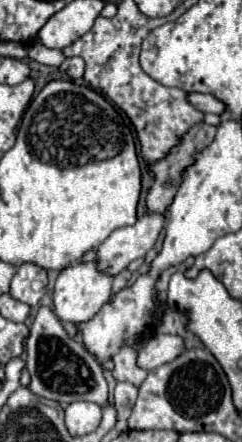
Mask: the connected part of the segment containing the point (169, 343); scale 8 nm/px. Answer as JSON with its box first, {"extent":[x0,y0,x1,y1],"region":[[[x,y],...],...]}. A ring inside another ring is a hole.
{"extent":[137,334,183,370],"region":[[[157,334],[151,338],[137,356],[137,366],[143,370],[155,370],[161,364],[175,360],[183,352],[183,340],[171,334]]]}

